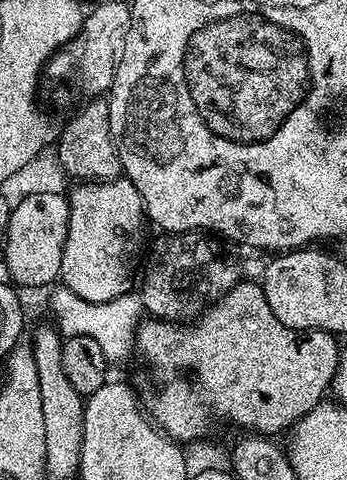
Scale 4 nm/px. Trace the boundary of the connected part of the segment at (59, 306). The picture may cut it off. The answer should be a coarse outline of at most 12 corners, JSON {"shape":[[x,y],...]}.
{"shape":[[68,287],[50,292],[64,337],[93,337],[108,364],[136,350],[143,297],[85,301]]}

